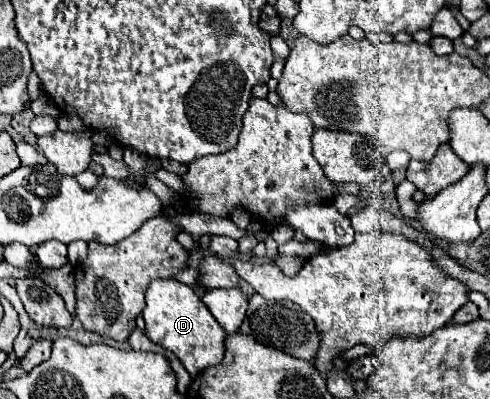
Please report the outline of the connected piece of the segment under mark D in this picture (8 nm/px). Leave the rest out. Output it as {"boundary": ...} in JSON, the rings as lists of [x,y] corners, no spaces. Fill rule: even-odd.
{"boundary":[[[158,279],[150,283],[150,287],[146,289],[146,307],[142,315],[148,337],[156,345],[172,351],[186,367],[190,377],[196,377],[206,367],[212,367],[218,361],[222,361],[226,333],[222,331],[220,323],[210,315],[210,311],[192,287],[176,279]]]}

